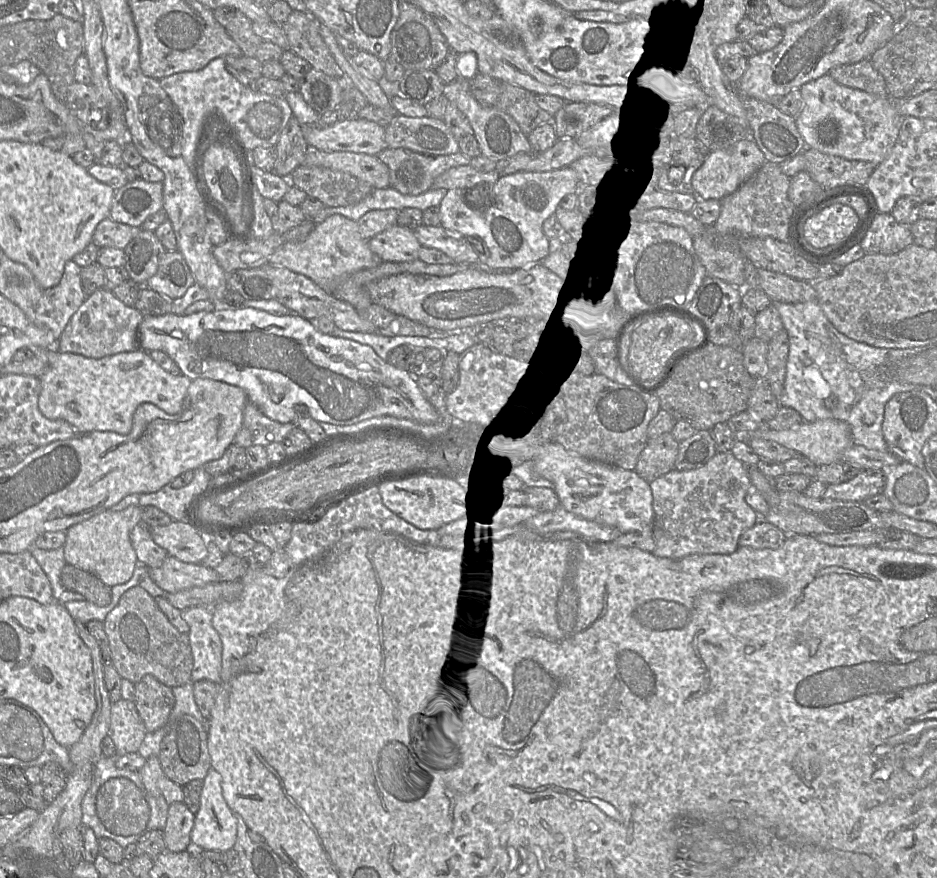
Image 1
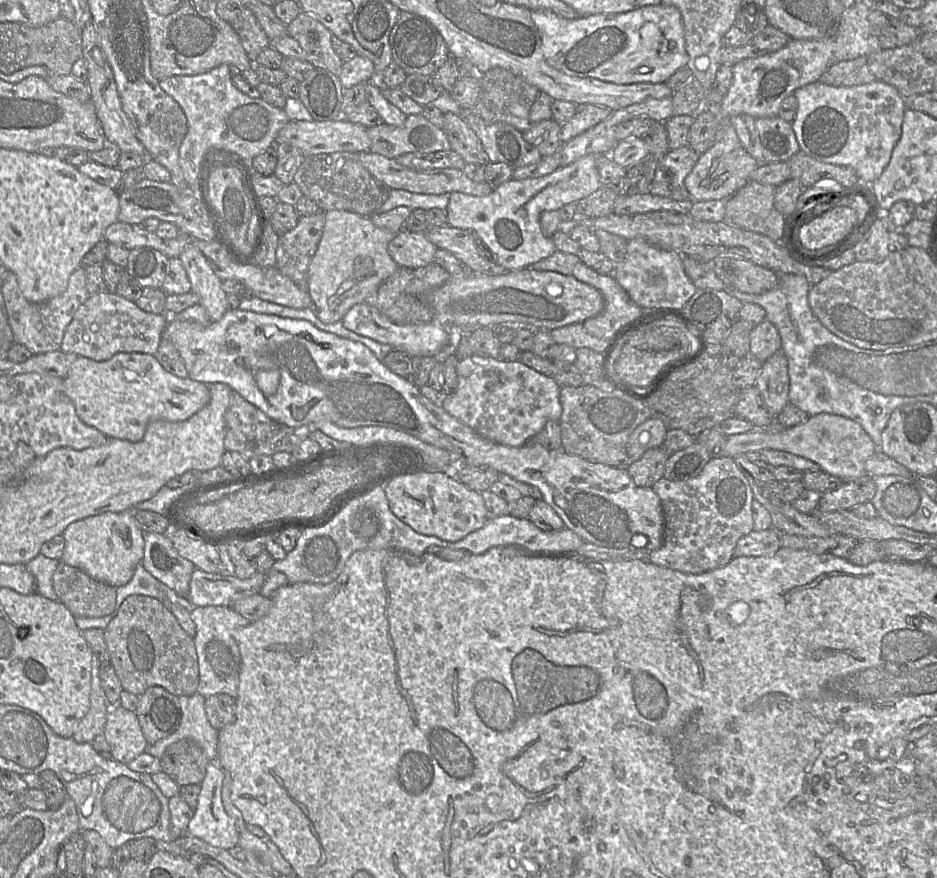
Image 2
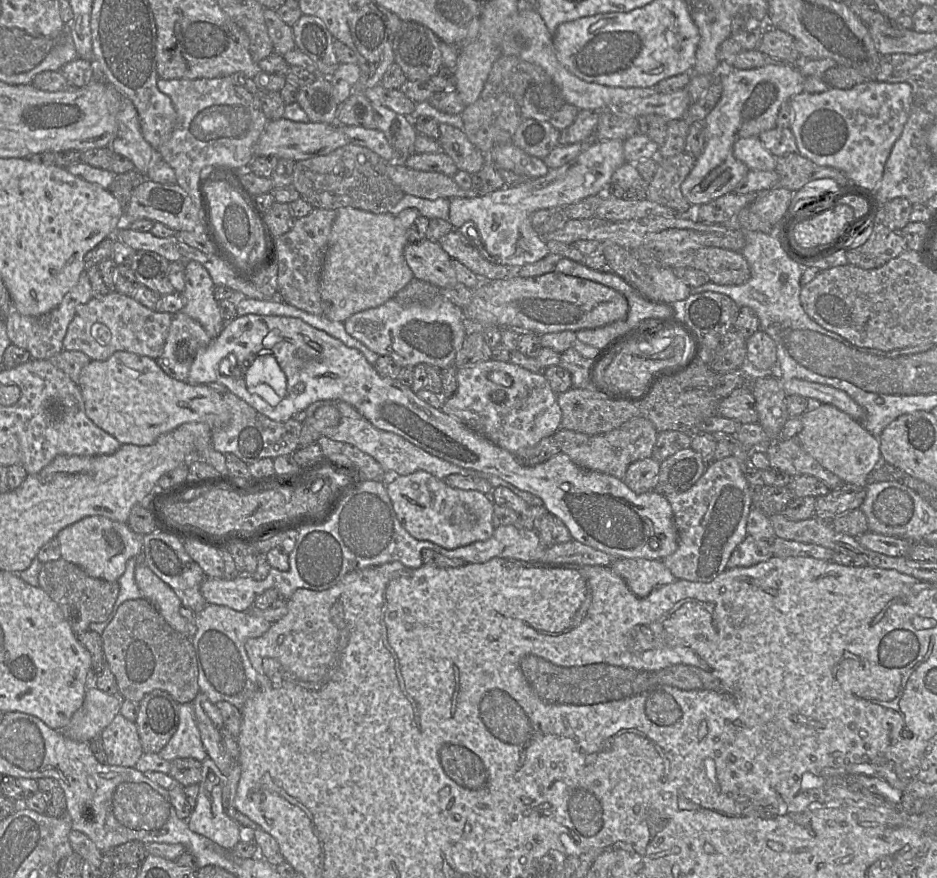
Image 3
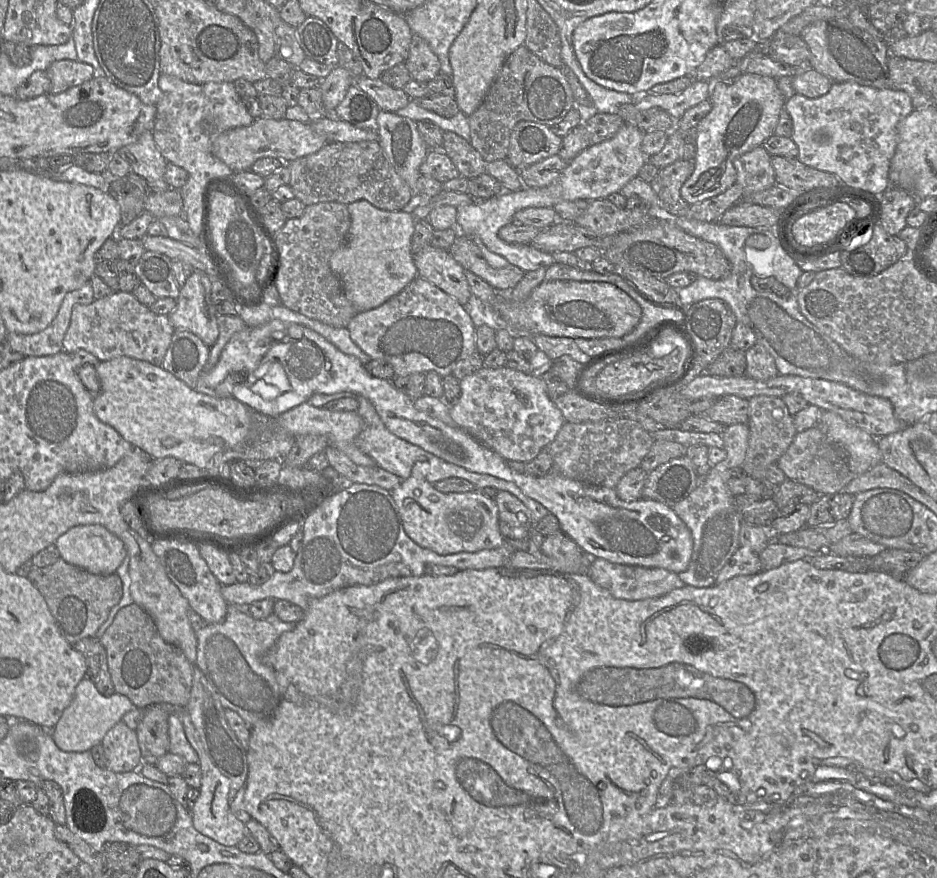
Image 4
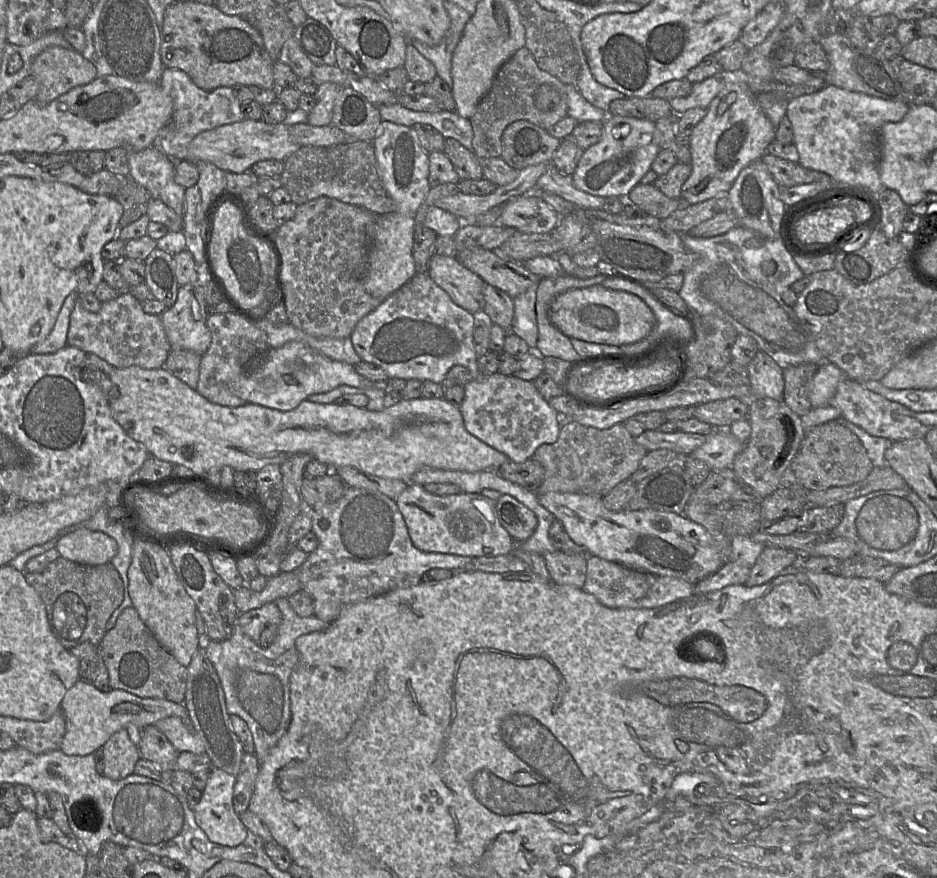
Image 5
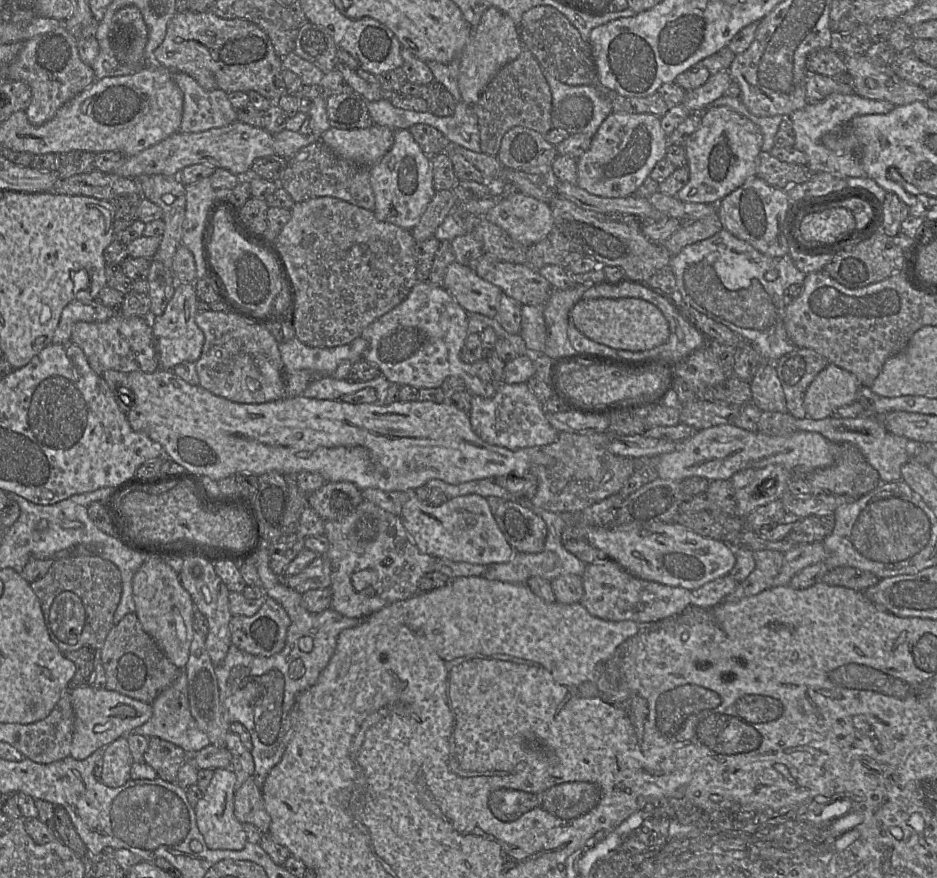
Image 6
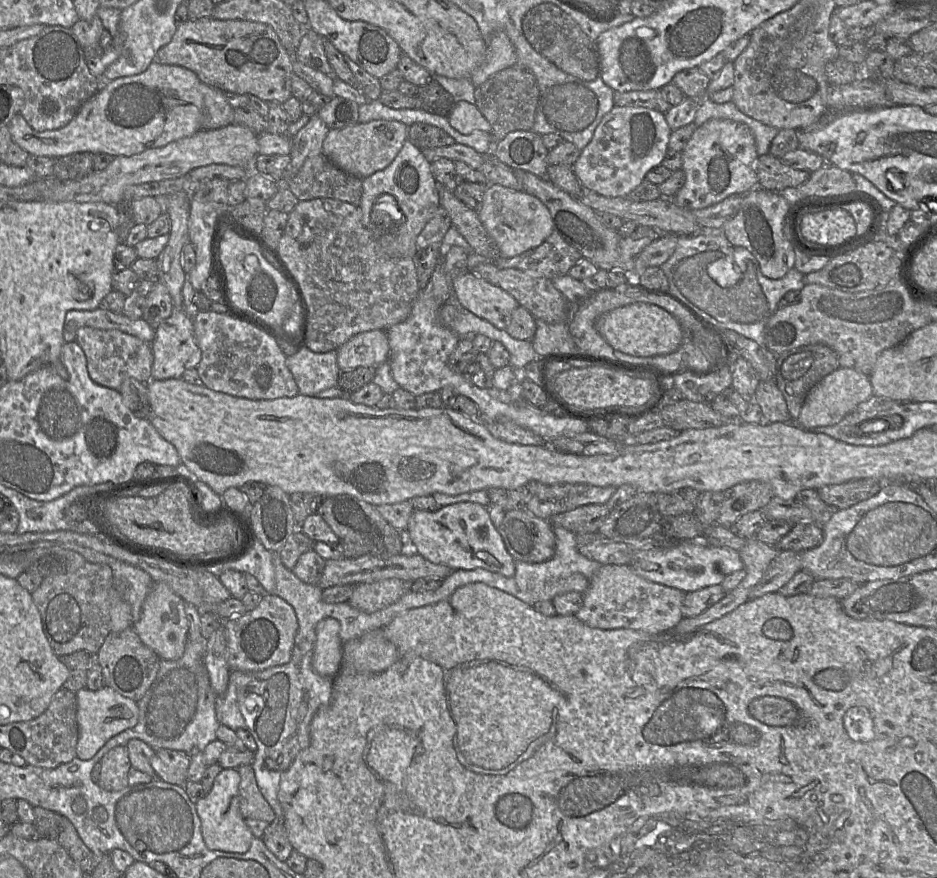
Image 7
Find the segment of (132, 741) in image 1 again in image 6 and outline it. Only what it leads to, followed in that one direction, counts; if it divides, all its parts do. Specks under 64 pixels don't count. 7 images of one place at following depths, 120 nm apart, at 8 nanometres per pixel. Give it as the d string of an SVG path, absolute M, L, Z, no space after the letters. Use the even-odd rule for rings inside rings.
M126 736L119 737L110 743L101 758L103 761L100 781L110 787L118 788L131 779L132 758Z

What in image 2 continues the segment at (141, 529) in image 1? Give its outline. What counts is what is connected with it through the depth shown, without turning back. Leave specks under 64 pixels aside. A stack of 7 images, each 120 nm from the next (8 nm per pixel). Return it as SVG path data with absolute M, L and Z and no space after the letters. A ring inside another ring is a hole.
M143 532L143 567L156 579L175 591L178 599L188 597L190 580L196 566L180 556L165 534Z

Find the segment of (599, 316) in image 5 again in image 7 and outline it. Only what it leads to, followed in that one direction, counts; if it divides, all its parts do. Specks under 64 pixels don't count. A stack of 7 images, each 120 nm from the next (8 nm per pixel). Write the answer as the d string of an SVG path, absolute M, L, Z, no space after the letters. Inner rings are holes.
M632 303L602 314L595 322L598 333L612 346L635 357L650 357L676 351L683 340L679 322L663 308L648 303Z

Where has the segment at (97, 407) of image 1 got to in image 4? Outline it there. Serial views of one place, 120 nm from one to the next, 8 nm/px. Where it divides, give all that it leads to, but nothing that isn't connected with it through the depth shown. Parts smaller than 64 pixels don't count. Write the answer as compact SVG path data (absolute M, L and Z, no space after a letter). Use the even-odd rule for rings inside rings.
M130 357L95 366L100 391L94 396L97 418L152 459L168 456L206 469L213 456L244 442L252 430L252 410L234 397L214 397L191 389L162 366Z

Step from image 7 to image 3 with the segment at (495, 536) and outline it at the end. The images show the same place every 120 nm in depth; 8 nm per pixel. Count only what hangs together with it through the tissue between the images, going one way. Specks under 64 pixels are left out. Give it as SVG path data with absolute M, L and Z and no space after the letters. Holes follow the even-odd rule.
M418 470L411 474L391 475L386 483L396 517L407 532L418 540L430 541L452 550L492 537L494 502L480 491L448 486L444 480Z

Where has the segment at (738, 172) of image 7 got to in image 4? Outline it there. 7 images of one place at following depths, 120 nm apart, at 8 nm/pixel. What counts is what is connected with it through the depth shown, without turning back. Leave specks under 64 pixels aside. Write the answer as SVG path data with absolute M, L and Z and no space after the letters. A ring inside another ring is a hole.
M744 73L731 79L710 81L710 100L712 109L696 126L697 151L694 170L683 183L680 194L690 205L723 193L737 181L734 159L754 148L774 135L779 114L785 106L785 99L778 89L777 79L759 74Z

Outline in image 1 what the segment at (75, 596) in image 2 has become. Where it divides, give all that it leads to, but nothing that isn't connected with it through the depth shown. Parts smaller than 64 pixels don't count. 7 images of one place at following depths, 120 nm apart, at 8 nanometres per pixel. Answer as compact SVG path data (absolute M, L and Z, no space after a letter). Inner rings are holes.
M66 564L60 579L66 590L83 595L88 602L100 607L107 606L111 602L111 587L93 574Z

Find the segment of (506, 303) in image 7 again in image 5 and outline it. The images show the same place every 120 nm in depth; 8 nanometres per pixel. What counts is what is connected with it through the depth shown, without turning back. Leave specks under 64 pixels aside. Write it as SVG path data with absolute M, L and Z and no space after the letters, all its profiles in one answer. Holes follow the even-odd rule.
M434 254L427 273L461 308L472 314L485 308L483 279L464 267L457 258Z

